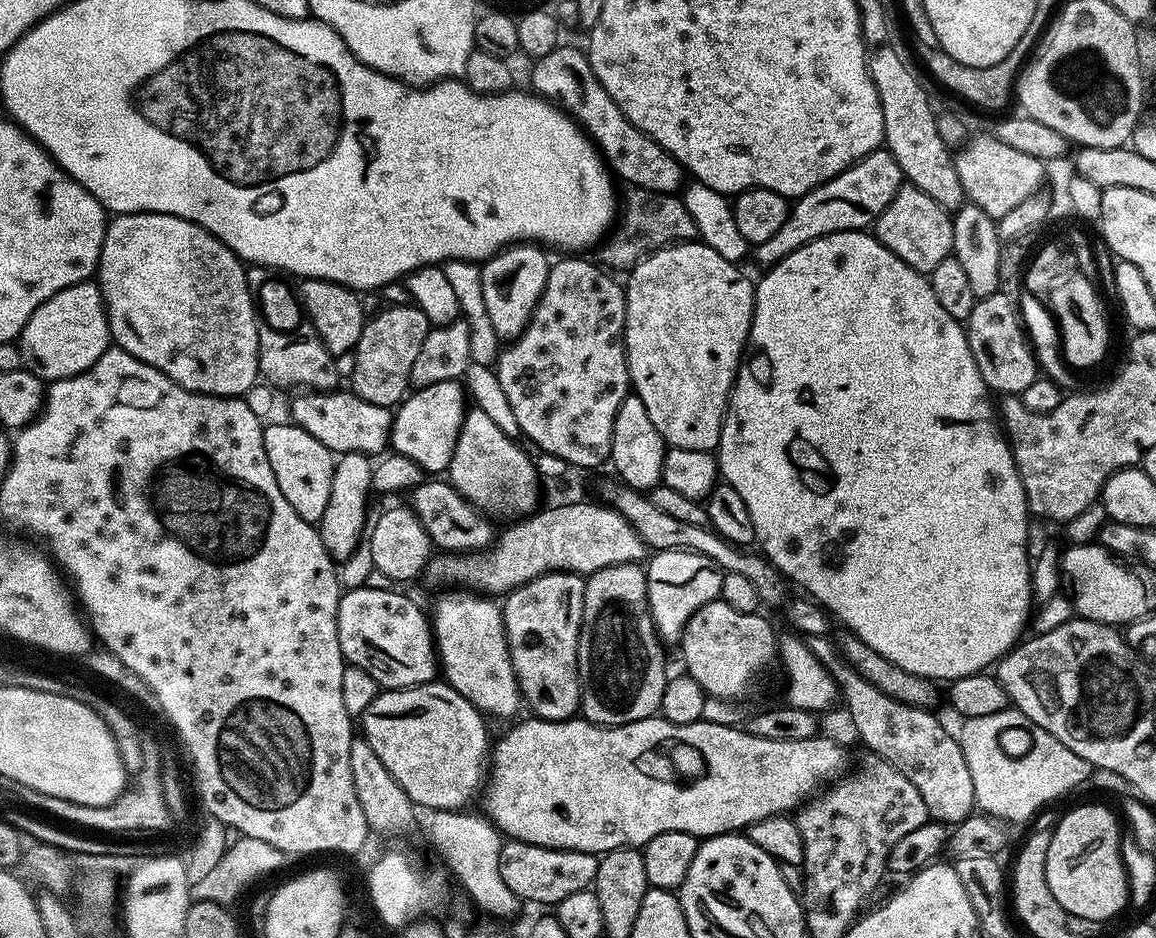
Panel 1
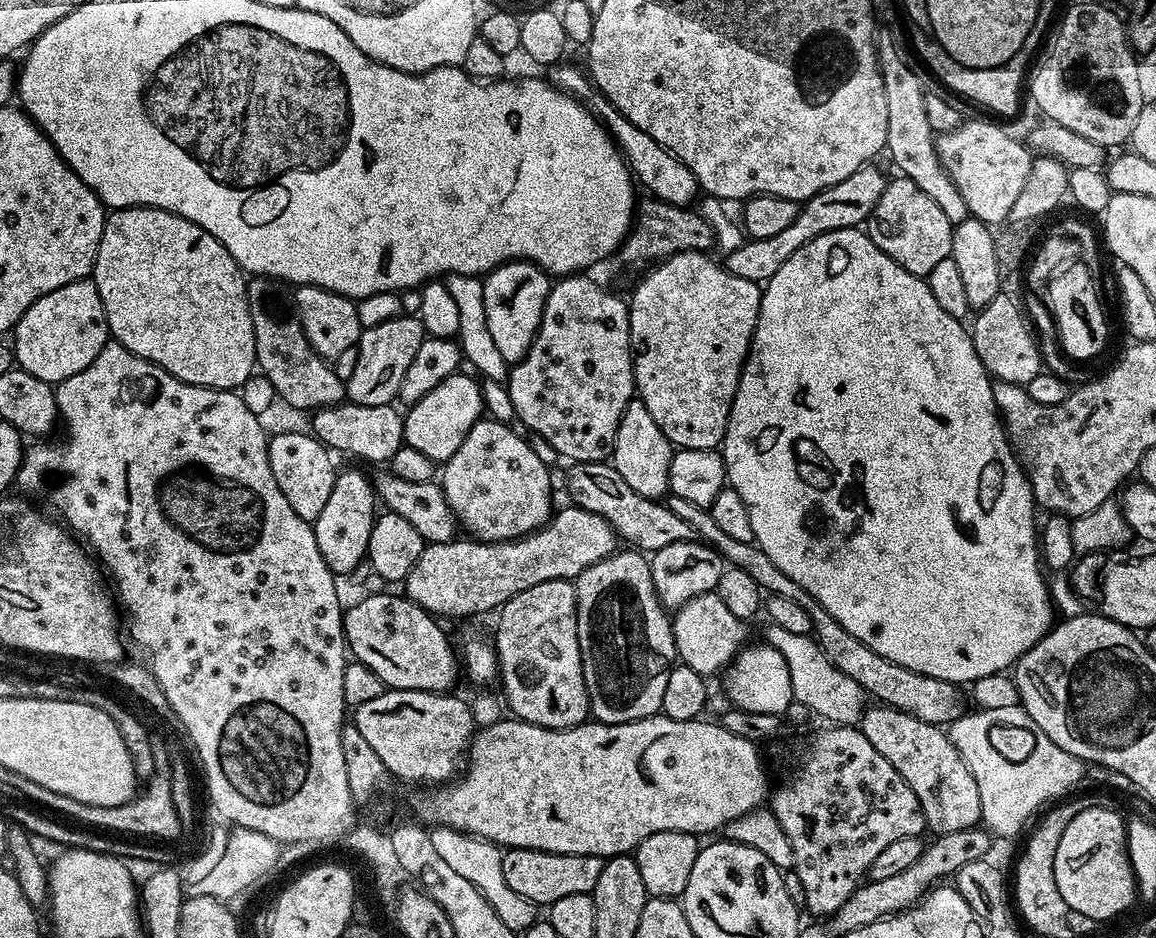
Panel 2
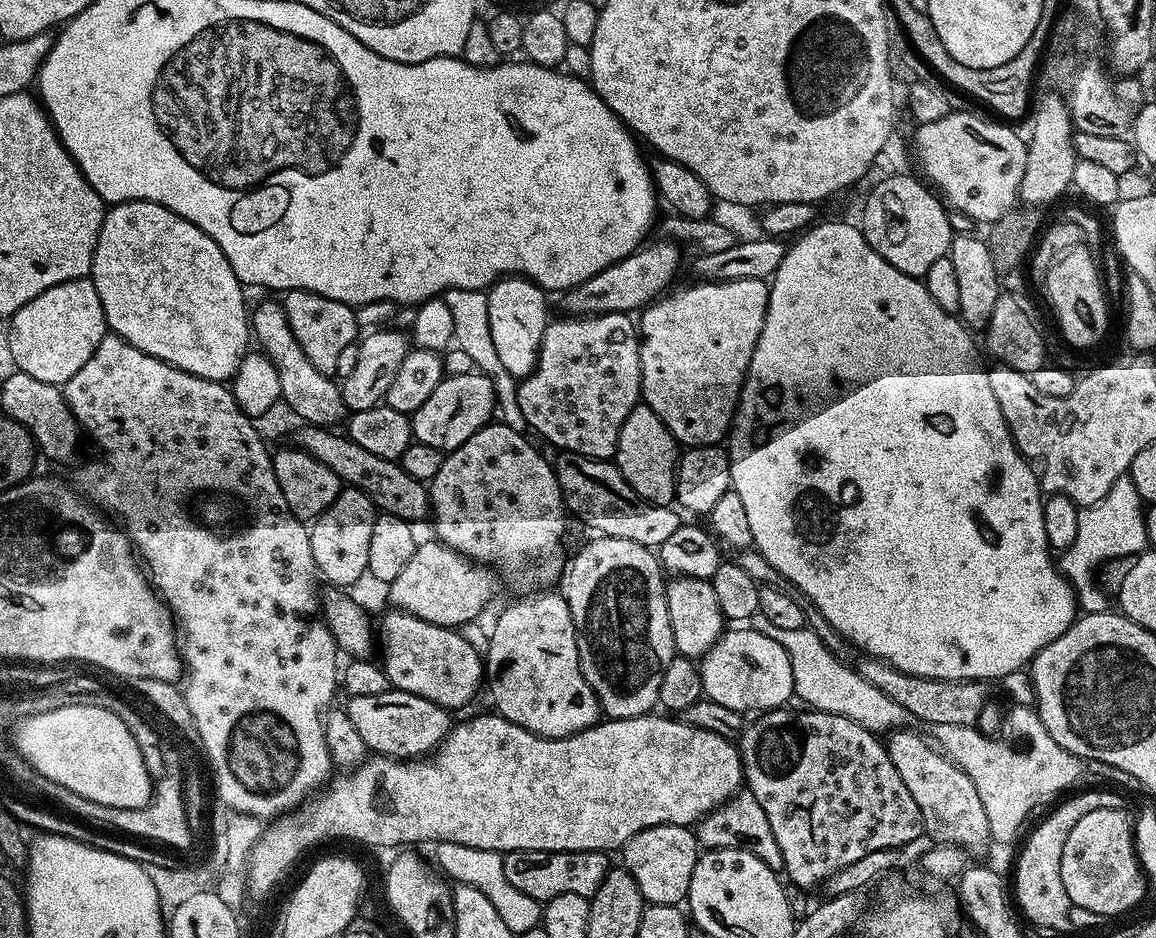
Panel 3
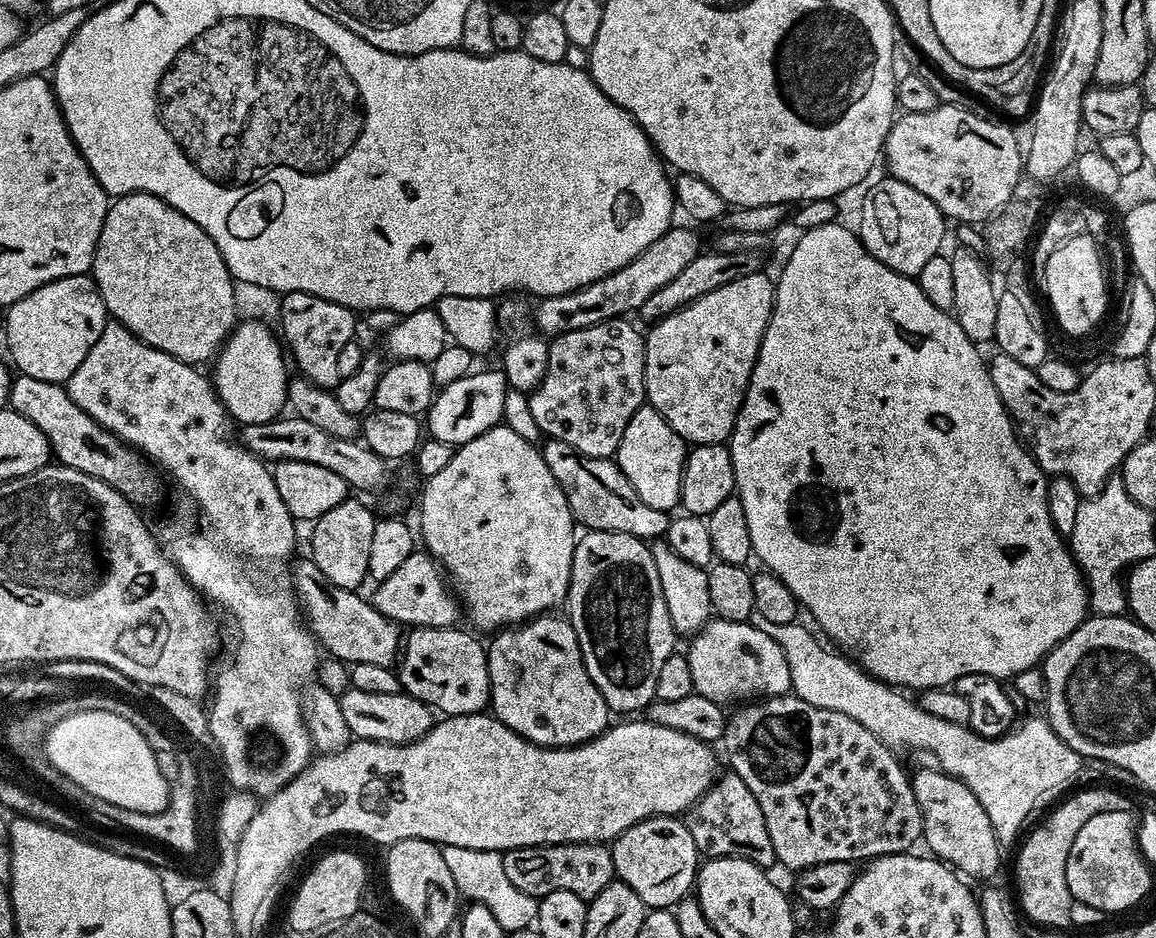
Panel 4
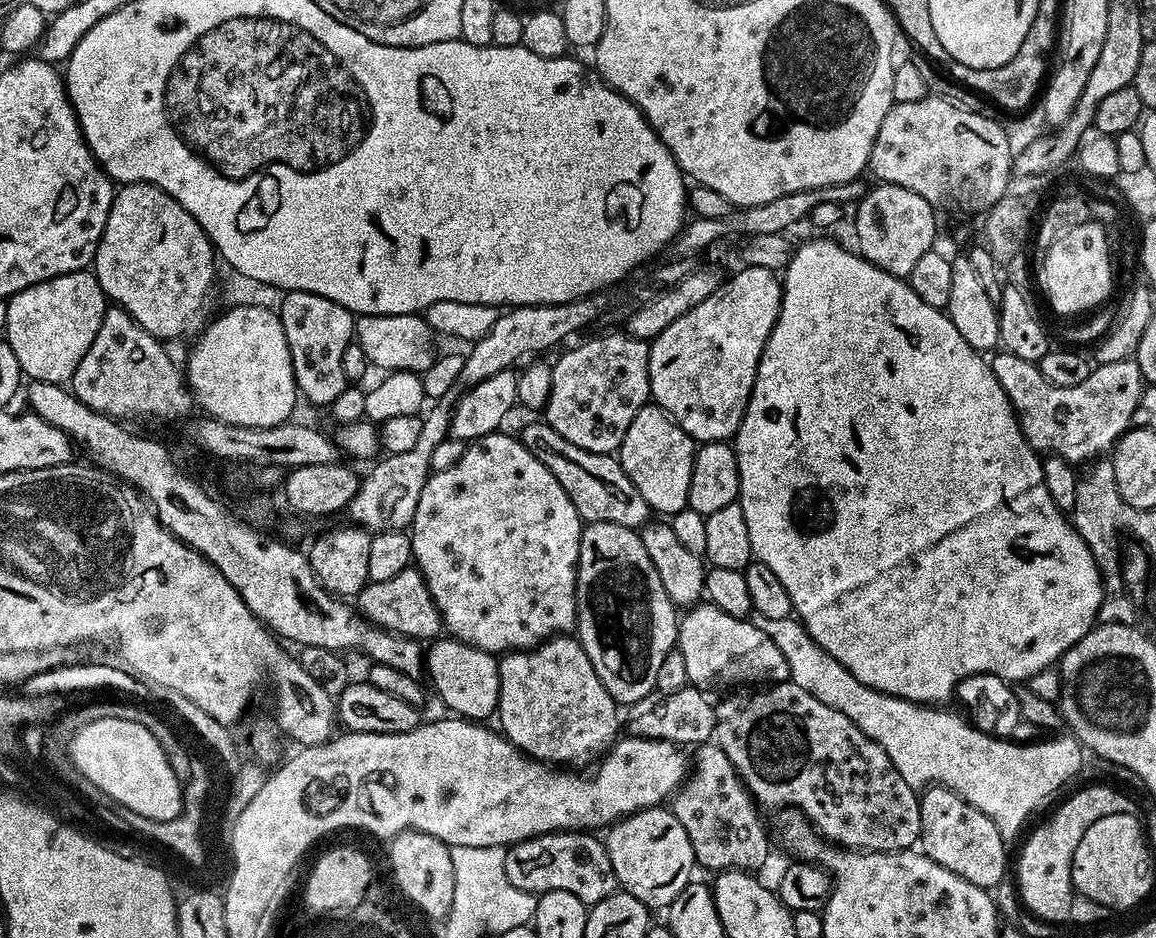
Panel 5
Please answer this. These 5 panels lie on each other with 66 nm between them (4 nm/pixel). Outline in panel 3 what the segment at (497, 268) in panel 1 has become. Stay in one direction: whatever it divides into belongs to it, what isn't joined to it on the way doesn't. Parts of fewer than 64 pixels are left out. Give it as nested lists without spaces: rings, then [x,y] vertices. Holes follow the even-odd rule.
[[[502,276],[487,289],[487,317],[490,320],[490,337],[494,342],[495,353],[515,378],[529,376],[536,368],[538,354],[542,346],[544,328],[550,322],[548,300],[543,288],[524,276]]]

